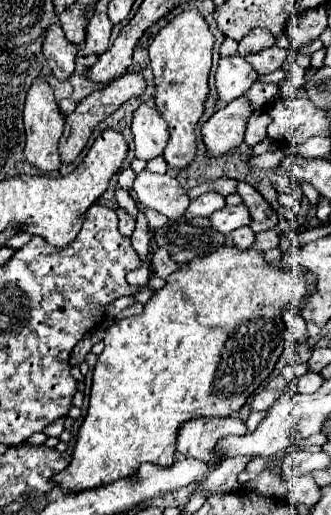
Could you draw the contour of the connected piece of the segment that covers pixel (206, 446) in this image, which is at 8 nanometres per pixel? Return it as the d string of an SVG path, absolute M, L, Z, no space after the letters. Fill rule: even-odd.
M237 416L223 418L193 418L187 420L177 434L177 456L197 458L197 460L213 460L213 446L219 438L229 434L245 434L247 426Z

